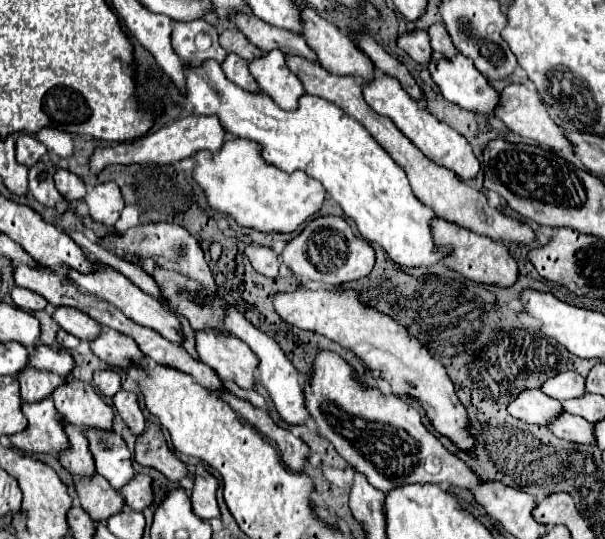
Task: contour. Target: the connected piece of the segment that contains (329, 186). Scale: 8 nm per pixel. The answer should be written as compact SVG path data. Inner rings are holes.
M202 61L198 67L184 63L184 75L186 91L178 91L172 81L164 83L162 77L148 77L144 89L150 99L142 107L152 107L152 97L156 103L156 91L164 87L174 107L186 109L190 105L192 115L216 115L226 133L258 143L260 155L268 165L276 165L282 171L300 169L320 181L326 193L356 223L360 235L370 243L378 243L398 265L416 267L442 261L444 253L442 249L434 251L430 231L430 221L436 217L434 211L414 197L406 173L340 107L322 97L302 95L298 109L284 111L266 93L246 91L228 81L216 61Z

